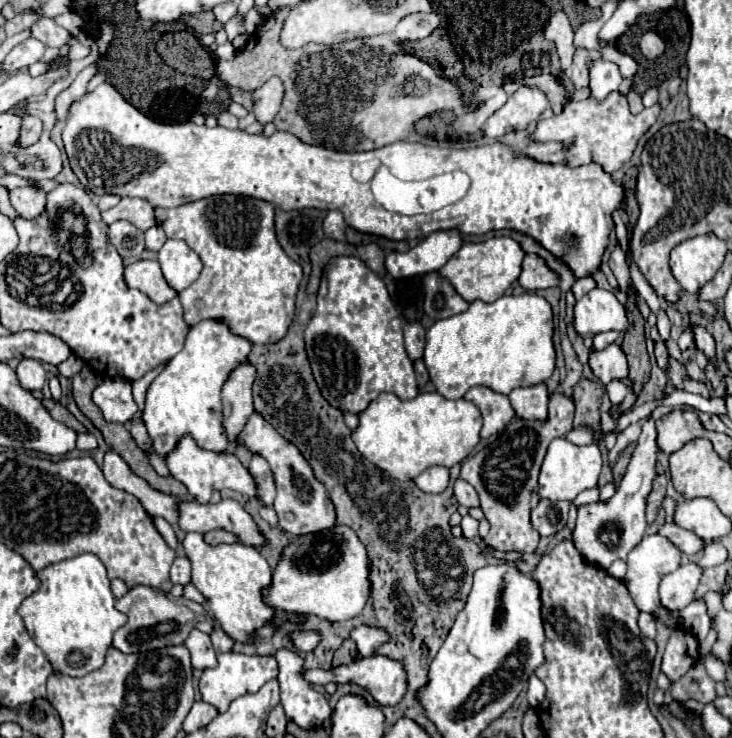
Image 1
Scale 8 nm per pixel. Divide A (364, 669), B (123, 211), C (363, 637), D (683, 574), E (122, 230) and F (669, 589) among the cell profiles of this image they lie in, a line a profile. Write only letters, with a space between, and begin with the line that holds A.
A
B
C
D F
E

